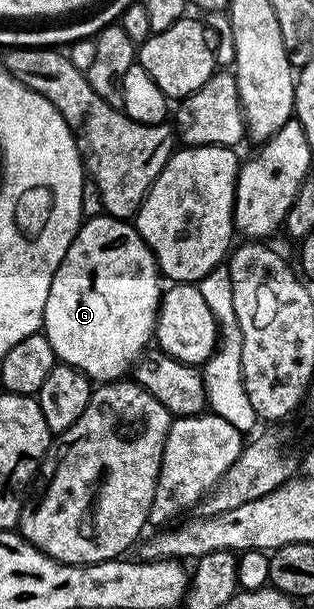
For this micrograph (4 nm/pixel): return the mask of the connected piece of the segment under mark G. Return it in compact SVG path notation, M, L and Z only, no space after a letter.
M107 215L87 218L77 231L74 243L70 243L70 251L66 251L66 259L62 259L62 263L54 275L54 283L50 283L50 295L46 295L46 311L44 312L42 332L48 338L50 347L54 347L57 358L65 365L72 365L74 368L80 369L93 382L107 383L121 380L127 374L124 372L127 369L129 372L140 360L145 352L144 344L153 340L156 332L156 315L160 312L162 296L160 281L162 282L162 274L160 268L156 266L156 256L152 254L150 247L142 239L142 235L136 229L135 224L119 217L109 217Z

